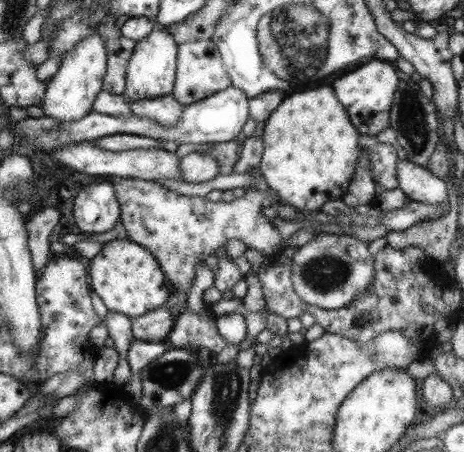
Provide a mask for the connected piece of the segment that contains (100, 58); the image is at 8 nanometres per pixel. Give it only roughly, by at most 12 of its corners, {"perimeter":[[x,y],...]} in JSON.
{"perimeter":[[106,37],[61,60],[40,104],[54,120],[92,113],[107,74]]}

